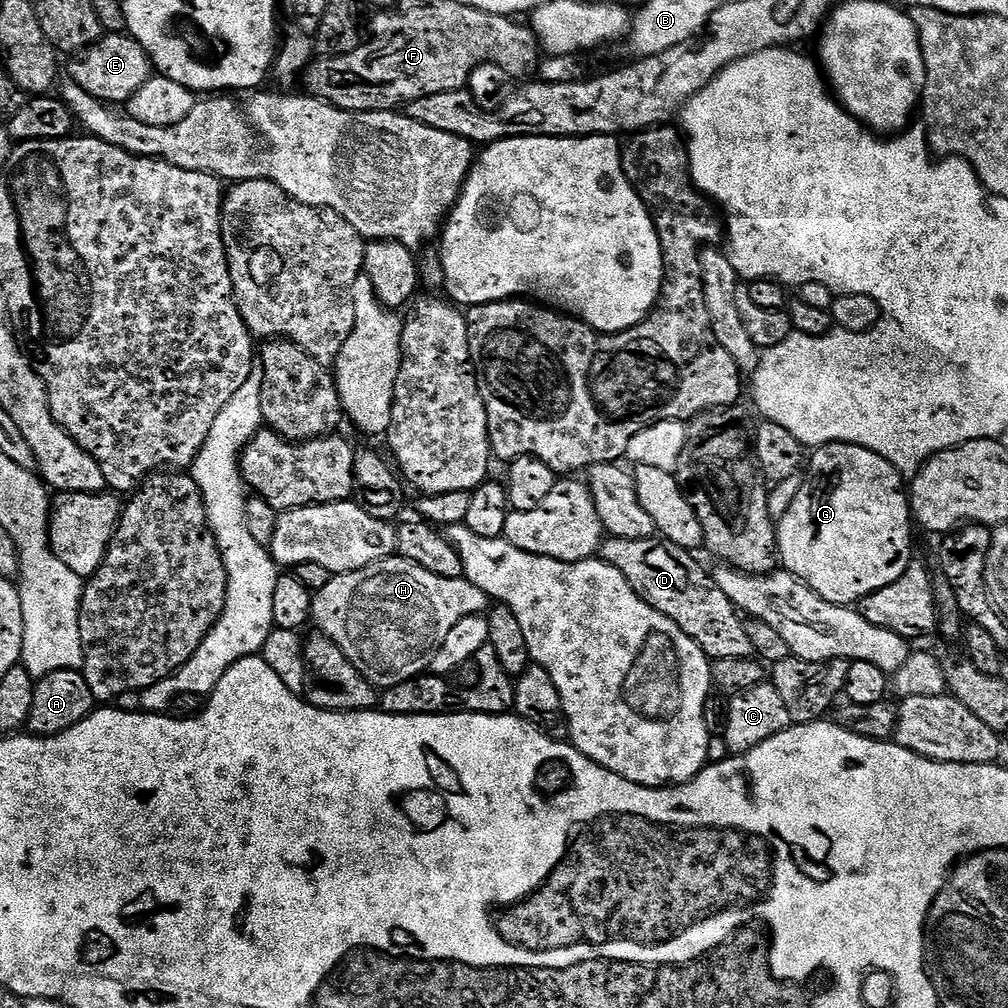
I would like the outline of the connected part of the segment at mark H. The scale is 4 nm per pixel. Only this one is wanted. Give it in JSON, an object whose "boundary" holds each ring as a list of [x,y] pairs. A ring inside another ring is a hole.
{"boundary":[[[393,554],[357,572],[333,575],[332,580],[313,595],[312,620],[320,627],[317,629],[338,645],[342,654],[350,658],[352,665],[369,682],[383,690],[427,673],[432,666],[432,653],[438,651],[442,642],[446,642],[446,634],[450,634],[450,630],[454,630],[462,618],[479,616],[487,613],[489,608],[488,595],[468,580],[430,574],[430,570]]]}

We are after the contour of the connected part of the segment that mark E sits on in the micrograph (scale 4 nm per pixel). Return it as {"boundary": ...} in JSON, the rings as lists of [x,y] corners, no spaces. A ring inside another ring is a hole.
{"boundary":[[[104,34],[94,43],[87,45],[75,53],[76,56],[69,64],[66,64],[66,72],[68,68],[67,79],[71,83],[77,84],[86,90],[86,94],[90,94],[96,100],[103,100],[109,105],[117,105],[118,102],[131,101],[132,95],[138,91],[147,81],[149,76],[153,75],[154,69],[152,61],[146,54],[146,50],[142,50],[140,43],[132,39],[128,34]]]}

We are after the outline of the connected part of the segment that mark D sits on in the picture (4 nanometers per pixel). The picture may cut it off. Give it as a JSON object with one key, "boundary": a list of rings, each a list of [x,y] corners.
{"boundary":[[[608,536],[600,546],[599,559],[604,560],[610,566],[614,566],[630,582],[630,586],[651,608],[658,610],[670,622],[674,622],[682,631],[696,643],[708,656],[709,661],[718,658],[746,658],[753,655],[750,646],[750,638],[744,629],[744,620],[738,609],[718,590],[715,579],[707,572],[693,553],[682,546],[674,546],[669,540],[653,538],[651,540],[639,540],[638,538],[618,538]]]}

